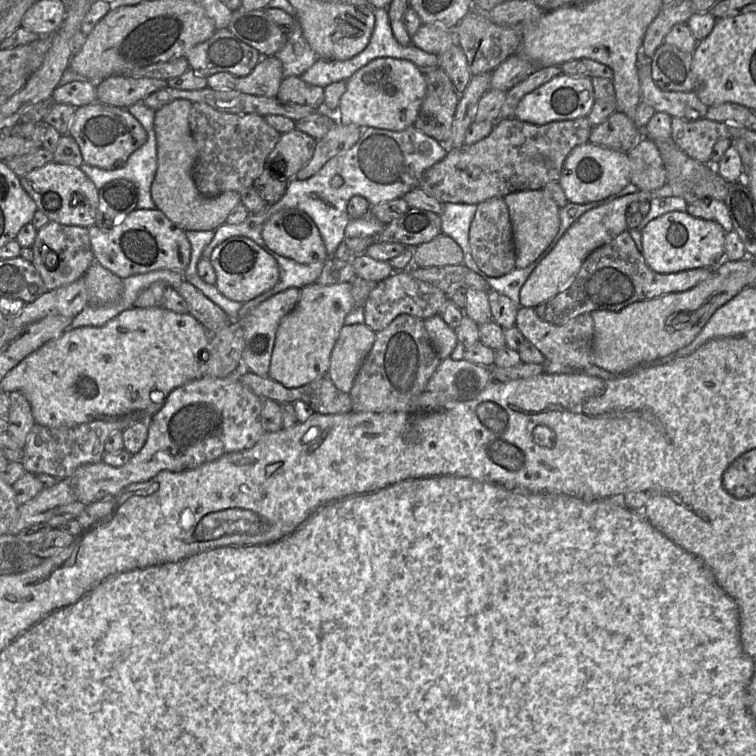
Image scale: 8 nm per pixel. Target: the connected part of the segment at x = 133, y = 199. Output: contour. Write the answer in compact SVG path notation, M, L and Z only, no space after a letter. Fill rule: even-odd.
M115 179L99 189L99 205L95 226L111 228L137 209L138 189L126 179Z

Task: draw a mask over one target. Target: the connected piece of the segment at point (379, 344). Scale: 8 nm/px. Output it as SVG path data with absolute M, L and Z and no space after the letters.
M400 314L384 330L376 333L376 339L375 339L375 342L373 344L373 347L372 347L371 351L369 352L368 356L366 357L358 375L355 378L354 385L352 386L352 388L349 392L349 395L350 395L351 401L352 401L352 411L354 411L354 412L365 412L365 413L424 412L424 411L413 411L413 401L424 391L424 389L426 388L430 378L434 375L436 369L440 365L441 360L442 359L440 358L437 351L435 350L435 348L432 344L432 341L430 339L430 336L428 334L428 331L425 328L424 320L417 318L415 316L409 315L409 314Z

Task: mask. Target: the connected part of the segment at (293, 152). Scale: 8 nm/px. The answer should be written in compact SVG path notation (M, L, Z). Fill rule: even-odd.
M294 128L283 133L267 158L267 166L290 180L313 157L317 140Z

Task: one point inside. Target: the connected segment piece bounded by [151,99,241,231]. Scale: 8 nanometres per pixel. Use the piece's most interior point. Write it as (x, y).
(174, 192)

